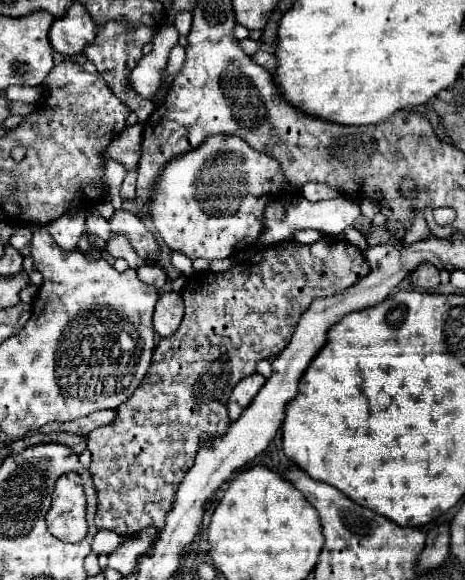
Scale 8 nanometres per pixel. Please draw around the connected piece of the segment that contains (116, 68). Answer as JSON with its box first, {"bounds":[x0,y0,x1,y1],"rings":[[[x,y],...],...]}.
{"bounds":[84,22,154,122],"rings":[[[108,22],[106,26],[102,26],[98,30],[98,40],[84,50],[86,60],[90,60],[96,66],[96,70],[100,72],[100,76],[104,78],[108,88],[122,100],[122,104],[126,104],[132,112],[138,114],[140,122],[148,120],[148,116],[154,110],[154,104],[152,104],[152,100],[140,98],[140,94],[136,94],[132,90],[130,72],[136,68],[136,64],[144,56],[142,54],[142,46],[152,42],[152,38],[154,38],[154,30],[152,28],[144,28],[144,26],[142,28],[128,28],[126,24],[120,24],[120,22]]]}

